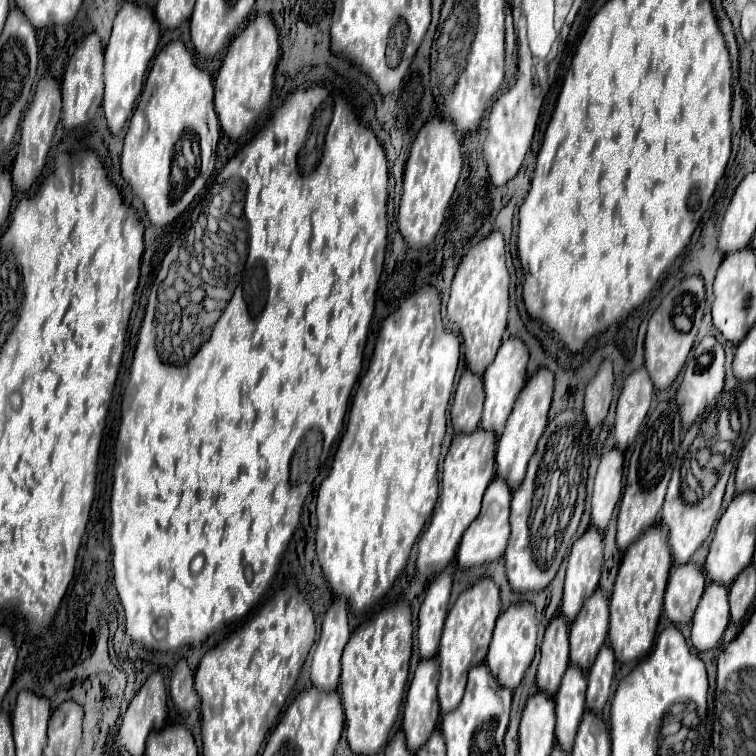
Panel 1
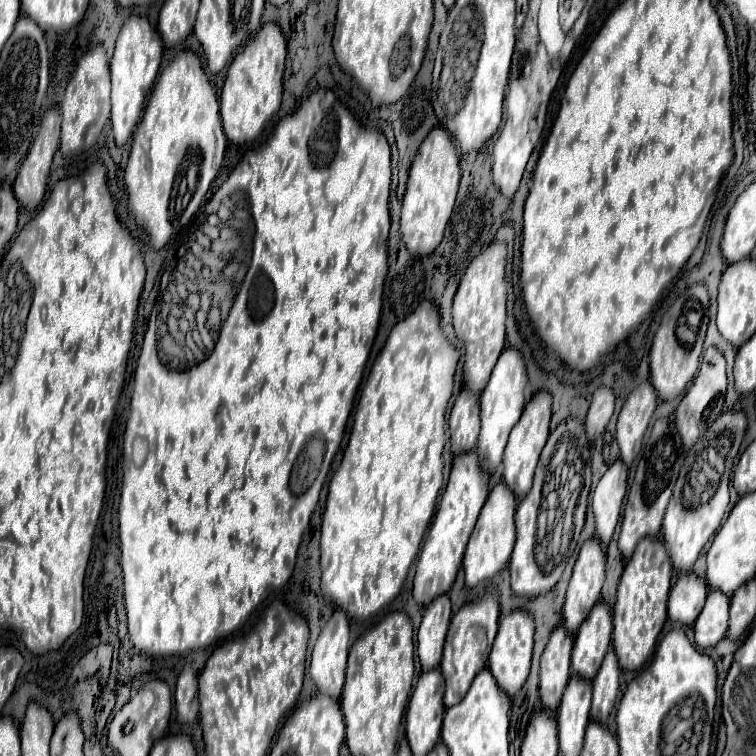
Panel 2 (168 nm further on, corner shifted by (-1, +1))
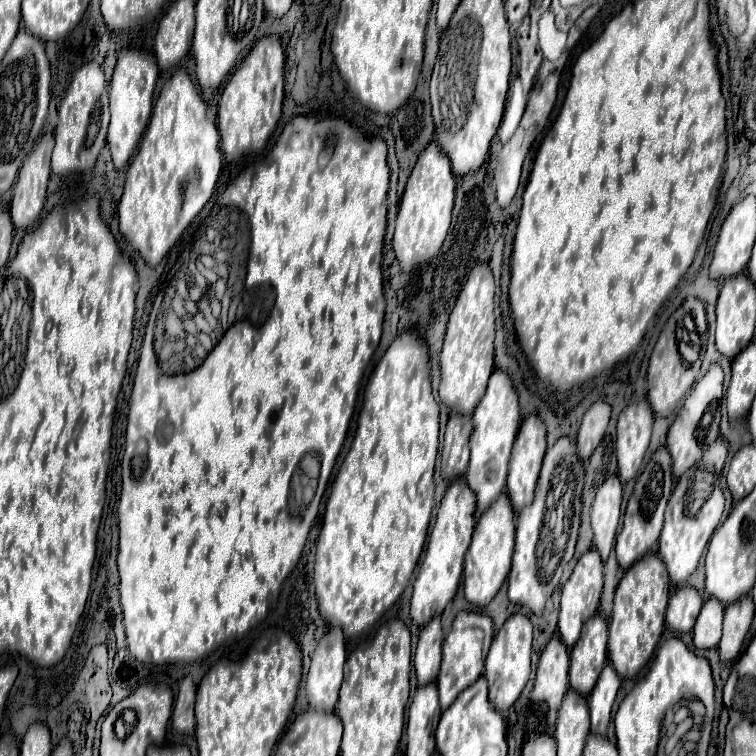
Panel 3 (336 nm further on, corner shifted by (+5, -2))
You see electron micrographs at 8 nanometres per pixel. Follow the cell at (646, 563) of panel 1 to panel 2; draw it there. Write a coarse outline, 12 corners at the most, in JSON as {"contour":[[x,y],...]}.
{"contour":[[645,537],[613,607],[621,669],[651,659],[667,619],[673,567]]}

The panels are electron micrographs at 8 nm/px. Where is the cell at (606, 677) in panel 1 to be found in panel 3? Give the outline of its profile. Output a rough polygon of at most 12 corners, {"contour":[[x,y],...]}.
{"contour":[[607,662],[589,694],[591,734],[605,736],[619,676]]}

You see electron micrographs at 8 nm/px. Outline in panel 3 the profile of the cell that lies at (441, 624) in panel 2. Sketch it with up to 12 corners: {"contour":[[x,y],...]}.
{"contour":[[435,616],[419,632],[413,666],[419,684],[437,680],[443,630]]}

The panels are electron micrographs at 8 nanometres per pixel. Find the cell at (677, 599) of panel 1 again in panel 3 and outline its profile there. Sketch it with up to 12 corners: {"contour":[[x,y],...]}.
{"contour":[[693,586],[671,598],[665,624],[673,632],[691,632],[703,596]]}

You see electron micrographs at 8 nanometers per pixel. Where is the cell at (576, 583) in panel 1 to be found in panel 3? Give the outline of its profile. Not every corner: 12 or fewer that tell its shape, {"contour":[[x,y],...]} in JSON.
{"contour":[[591,548],[561,592],[557,631],[567,648],[597,614],[603,562]]}

